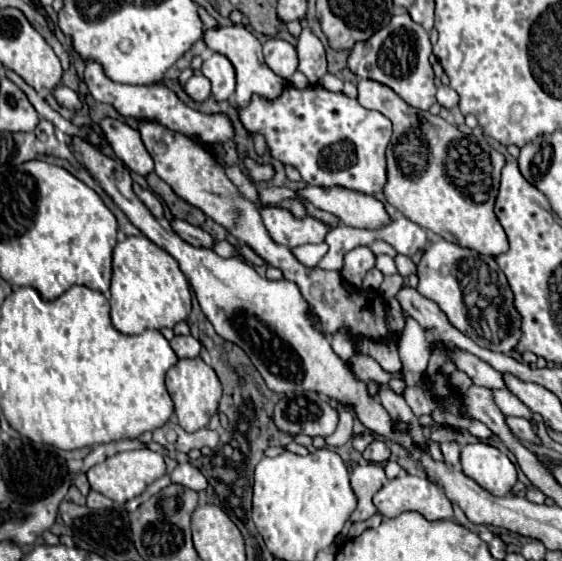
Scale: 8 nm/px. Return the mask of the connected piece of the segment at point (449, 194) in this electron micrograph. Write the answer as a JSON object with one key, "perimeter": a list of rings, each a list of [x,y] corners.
{"perimeter":[[[363,79],[357,83],[359,103],[387,115],[393,123],[393,139],[387,147],[385,197],[407,219],[443,239],[497,257],[507,251],[509,241],[499,225],[493,205],[499,191],[499,177],[505,157],[487,143],[463,135],[439,115],[409,107],[391,87]]]}

